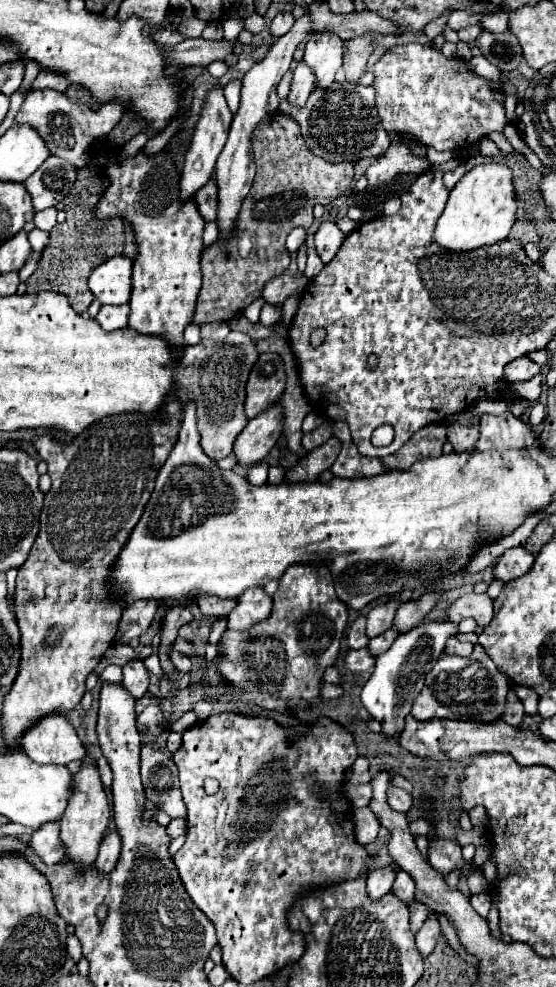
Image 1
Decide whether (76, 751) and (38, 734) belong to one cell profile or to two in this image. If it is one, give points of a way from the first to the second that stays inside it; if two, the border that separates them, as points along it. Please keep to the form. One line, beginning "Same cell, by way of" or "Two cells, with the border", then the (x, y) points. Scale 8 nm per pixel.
Same cell, by way of (53, 745)

